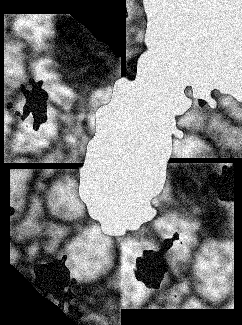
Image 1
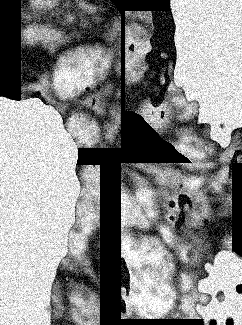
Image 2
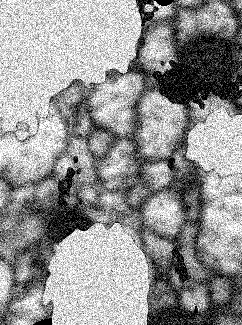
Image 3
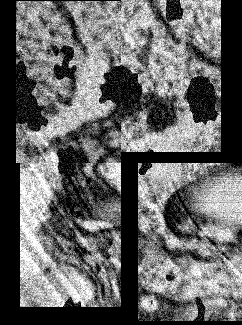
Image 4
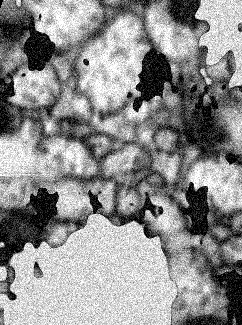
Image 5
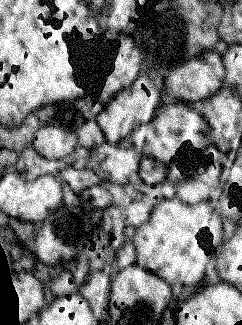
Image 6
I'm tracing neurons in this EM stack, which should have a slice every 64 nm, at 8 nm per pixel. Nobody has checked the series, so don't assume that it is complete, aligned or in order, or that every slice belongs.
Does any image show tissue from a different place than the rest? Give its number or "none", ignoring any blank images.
4

